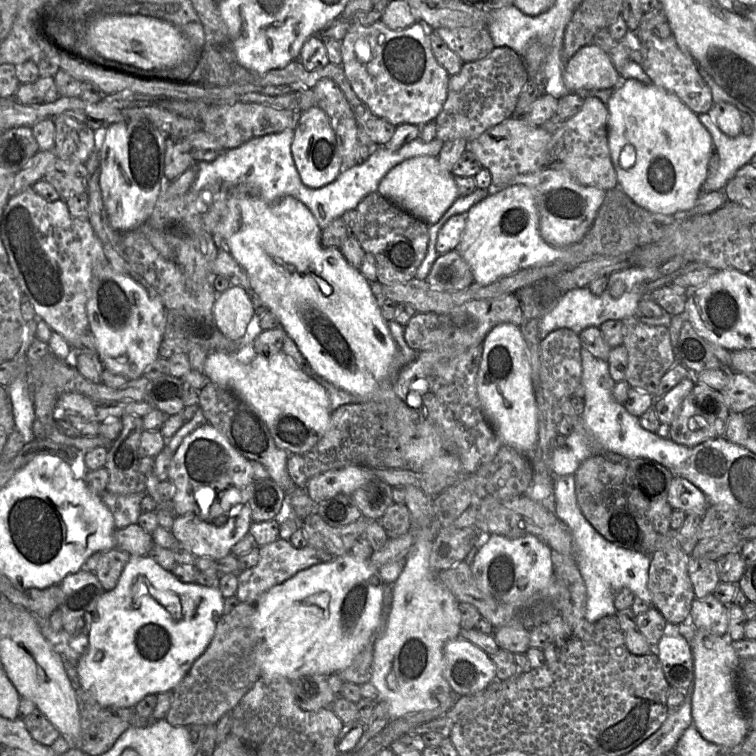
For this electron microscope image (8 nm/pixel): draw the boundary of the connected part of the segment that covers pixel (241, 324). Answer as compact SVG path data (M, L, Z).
M230 286L216 296L213 318L218 329L230 340L239 342L248 333L248 326L255 315L253 296L241 286Z

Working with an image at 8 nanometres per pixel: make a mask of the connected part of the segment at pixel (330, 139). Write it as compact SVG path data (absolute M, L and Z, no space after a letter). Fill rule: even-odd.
M319 106L302 113L295 128L291 152L300 178L309 188L319 188L333 182L344 170L337 147L335 123Z

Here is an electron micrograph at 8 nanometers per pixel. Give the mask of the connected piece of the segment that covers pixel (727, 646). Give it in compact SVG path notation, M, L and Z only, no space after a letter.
M696 629L690 645L694 667L690 693L693 726L707 741L723 750L731 749L741 744L749 732L748 719L741 706L737 687L740 658L726 636L717 636L704 630Z

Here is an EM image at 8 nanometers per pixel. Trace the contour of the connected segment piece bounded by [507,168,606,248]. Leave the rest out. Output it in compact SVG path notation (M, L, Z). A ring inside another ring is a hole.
M554 168L518 175L507 185L524 185L532 190L539 215L540 234L549 245L559 248L575 244L585 237L606 195L605 190L582 185L566 171Z

